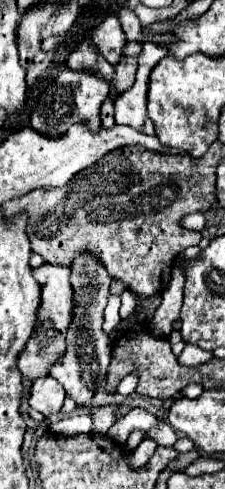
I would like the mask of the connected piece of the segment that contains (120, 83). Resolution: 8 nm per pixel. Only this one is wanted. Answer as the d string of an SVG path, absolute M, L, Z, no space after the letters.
M125 57L115 65L113 73L113 85L117 93L127 91L135 83L135 73L137 73L137 59L135 57Z

